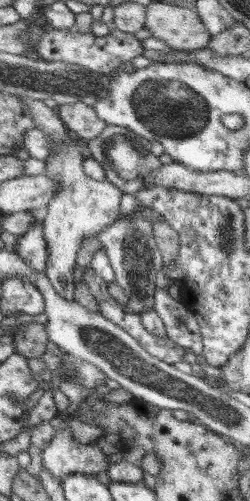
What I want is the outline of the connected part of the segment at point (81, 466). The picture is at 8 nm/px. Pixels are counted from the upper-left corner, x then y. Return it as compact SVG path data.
M57 431L42 453L42 467L62 481L68 475L96 475L108 471L110 455L101 452L96 441L92 445L75 442L69 431Z

